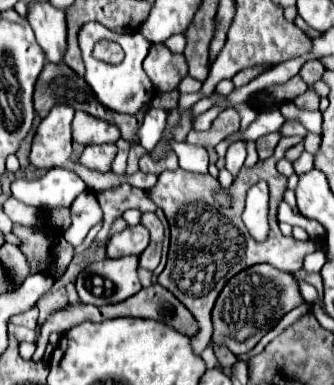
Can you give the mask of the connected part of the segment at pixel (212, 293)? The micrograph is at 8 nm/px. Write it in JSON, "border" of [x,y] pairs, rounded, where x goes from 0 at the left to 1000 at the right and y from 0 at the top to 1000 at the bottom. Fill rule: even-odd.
{"border":[[[841,356],[835,377],[823,382],[823,397],[799,416],[775,418],[763,434],[725,434],[698,491],[686,496],[686,517],[692,517],[692,538],[668,538],[662,527],[650,527],[644,501],[668,496],[662,475],[620,455],[602,449],[572,449],[572,444],[488,444],[476,455],[476,470],[458,491],[440,496],[440,506],[494,548],[500,574],[512,584],[512,642],[506,642],[506,673],[500,673],[500,694],[488,699],[488,709],[476,714],[476,735],[488,745],[500,745],[590,829],[596,839],[596,860],[590,870],[572,875],[572,901],[584,922],[602,922],[608,906],[626,896],[632,886],[632,803],[638,787],[650,777],[650,766],[662,761],[668,740],[710,714],[716,704],[769,688],[769,683],[805,683],[841,704],[859,709],[889,709],[907,699],[907,673],[913,662],[937,657],[949,647],[949,631],[937,621],[925,626],[889,626],[877,616],[847,616],[835,600],[832,577],[811,584],[811,566],[829,569],[829,540],[853,491],[859,491],[859,460],[847,460],[826,426],[853,403],[853,392],[889,371],[901,371],[901,356]],[[775,468],[796,468],[805,475],[808,517],[805,517],[805,616],[793,626],[763,626],[722,558],[734,538],[734,506],[743,491]]]}

